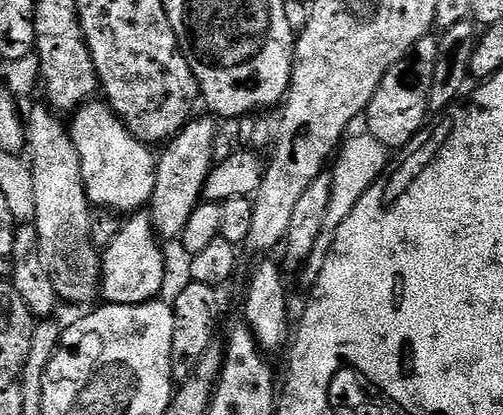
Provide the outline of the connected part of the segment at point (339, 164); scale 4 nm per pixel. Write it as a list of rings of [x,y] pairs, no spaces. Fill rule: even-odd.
[[[369,134],[361,135],[354,137],[351,135],[337,149],[336,155],[333,157],[332,168],[334,164],[334,176],[331,175],[329,177],[330,201],[328,202],[328,212],[324,218],[324,230],[318,236],[313,254],[311,254],[310,259],[306,261],[304,267],[301,269],[300,275],[302,275],[303,289],[309,290],[313,288],[314,283],[318,281],[322,263],[326,261],[326,253],[331,251],[334,243],[334,232],[344,222],[344,218],[348,218],[348,214],[352,214],[356,202],[360,202],[360,198],[364,198],[364,194],[375,187],[383,179],[384,173],[387,171],[387,148],[375,136]]]

